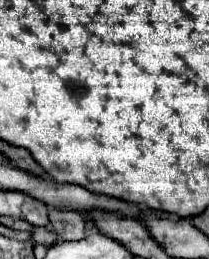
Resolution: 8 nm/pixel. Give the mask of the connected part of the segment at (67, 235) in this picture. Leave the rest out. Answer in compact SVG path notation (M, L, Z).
M50 209L50 227L58 231L62 241L74 241L84 237L84 217L76 211Z

